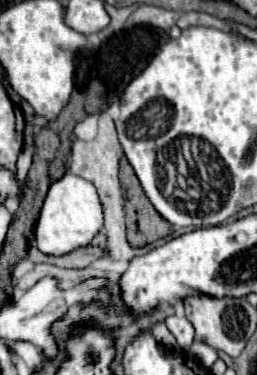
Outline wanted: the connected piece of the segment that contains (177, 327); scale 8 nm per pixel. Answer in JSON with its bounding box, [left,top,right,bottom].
[166,315,194,351]

